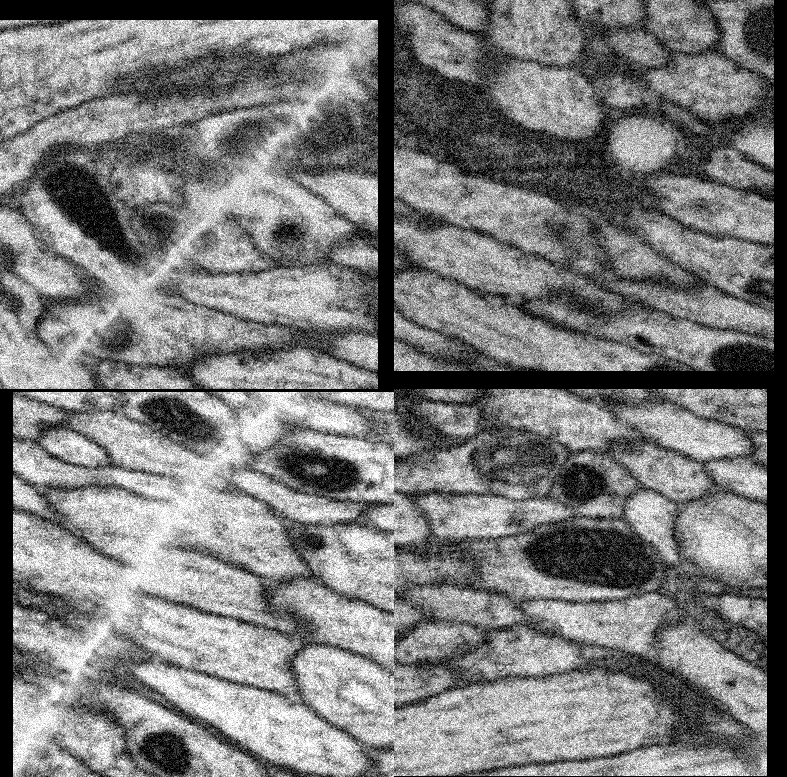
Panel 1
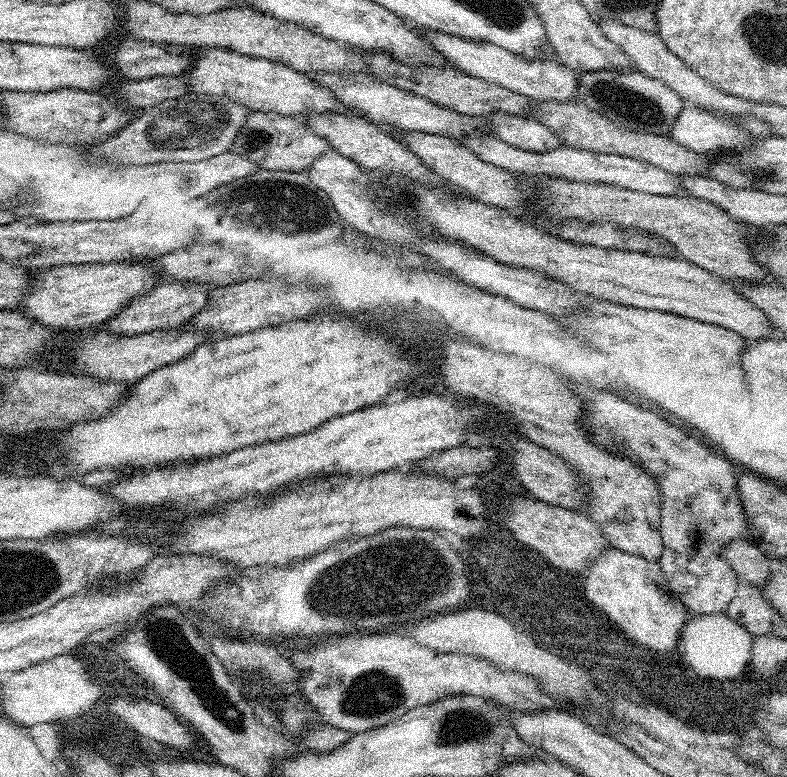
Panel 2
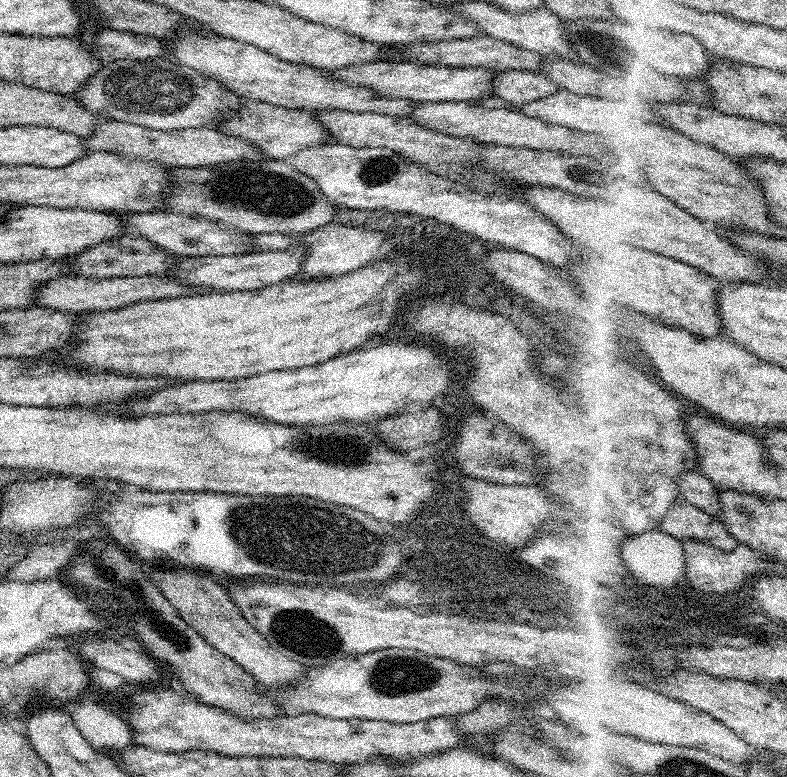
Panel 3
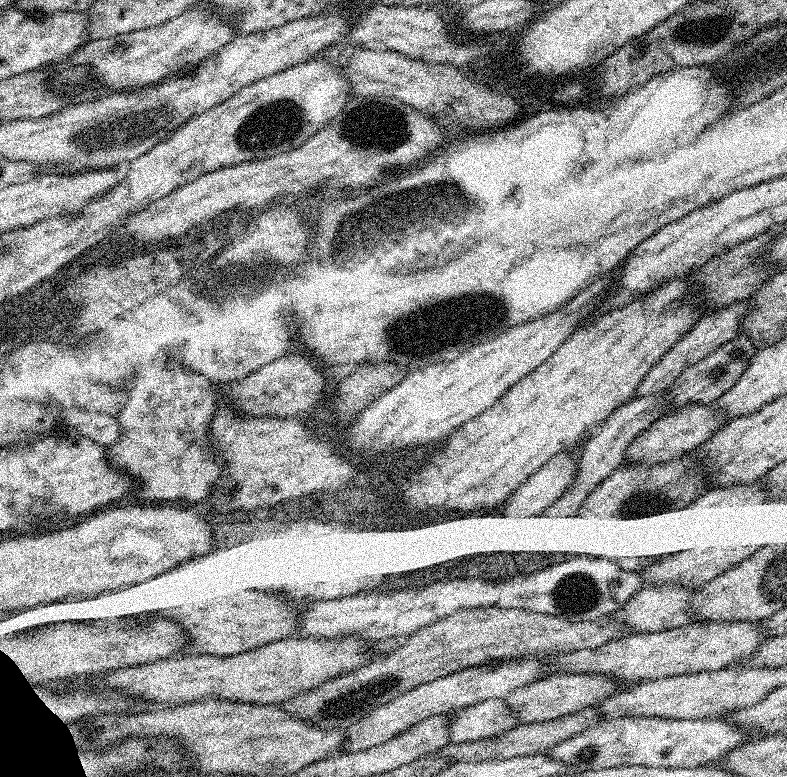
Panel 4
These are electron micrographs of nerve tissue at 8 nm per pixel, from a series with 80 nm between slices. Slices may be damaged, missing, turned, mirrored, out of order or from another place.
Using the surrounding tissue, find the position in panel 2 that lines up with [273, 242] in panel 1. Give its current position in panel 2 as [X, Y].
[353, 704]

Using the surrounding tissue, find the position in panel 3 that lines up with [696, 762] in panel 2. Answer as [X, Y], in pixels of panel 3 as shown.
[641, 660]

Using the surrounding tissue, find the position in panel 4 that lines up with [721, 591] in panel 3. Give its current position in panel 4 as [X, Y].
[33, 353]

